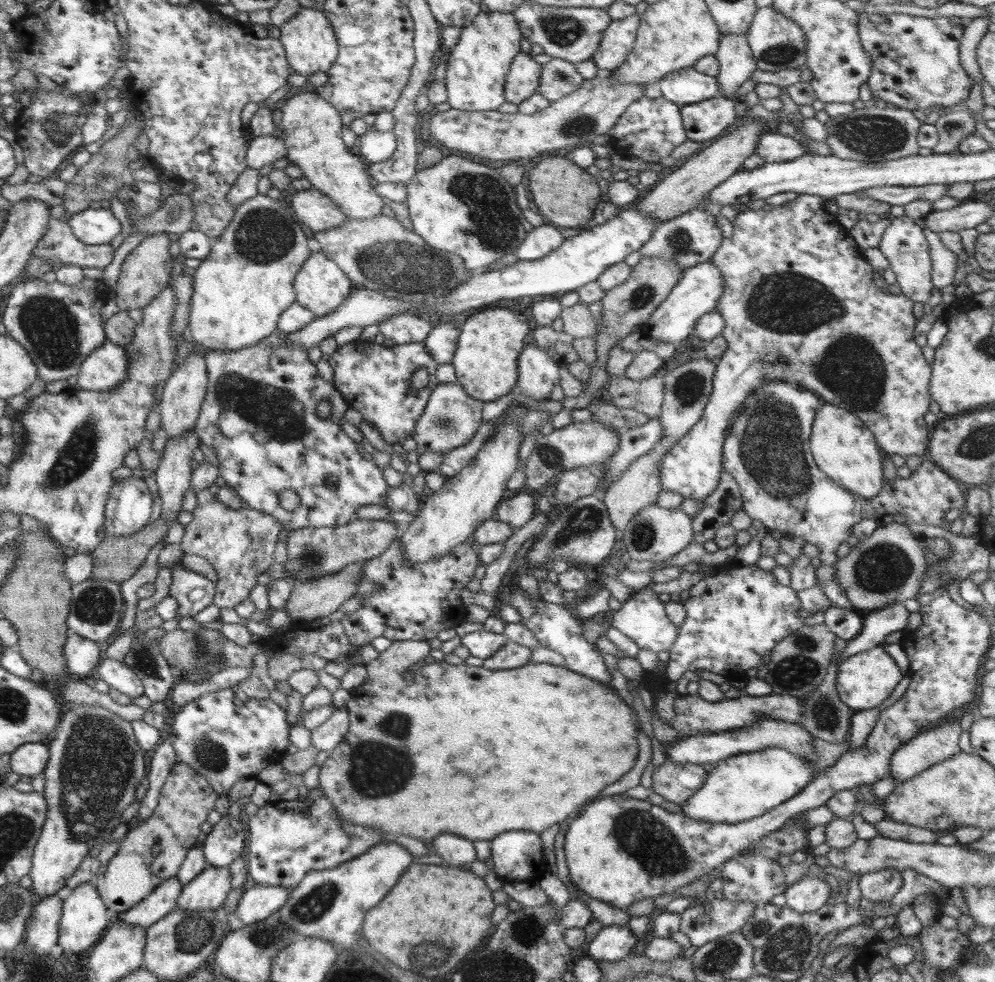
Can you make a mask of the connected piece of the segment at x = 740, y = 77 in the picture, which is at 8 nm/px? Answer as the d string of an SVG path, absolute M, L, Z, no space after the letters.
M724 35L720 37L715 53L719 63L718 80L720 94L728 99L736 97L740 86L757 70L753 53L746 43L745 35Z

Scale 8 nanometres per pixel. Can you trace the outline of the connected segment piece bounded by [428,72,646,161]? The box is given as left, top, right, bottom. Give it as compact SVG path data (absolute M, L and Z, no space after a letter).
M610 72L599 73L592 80L584 80L582 87L572 94L551 102L550 106L535 114L449 109L430 118L428 132L442 146L464 157L476 156L486 161L534 158L552 149L572 150L586 142L595 143L598 136L610 132L632 102L644 95L645 88L640 84L620 84Z

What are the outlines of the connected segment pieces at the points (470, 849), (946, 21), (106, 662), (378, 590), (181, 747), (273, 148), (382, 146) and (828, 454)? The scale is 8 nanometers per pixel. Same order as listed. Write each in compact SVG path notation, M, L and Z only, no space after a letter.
M452 834L436 836L433 847L436 854L444 860L446 865L458 867L462 864L472 864L474 860L477 860L472 841L452 836Z
M862 14L859 16L857 30L861 46L872 61L867 84L872 94L882 98L889 105L908 110L921 110L932 106L964 107L964 103L972 89L972 79L961 66L959 60L960 40L963 36L964 24L956 17L928 19L908 14L876 15Z
M105 657L97 666L98 676L111 688L122 692L131 699L144 695L144 686L140 677L124 661Z
M399 538L380 556L362 561L364 572L355 594L364 596L366 605L342 620L346 638L352 645L361 647L377 636L389 638L392 643L397 640L428 642L434 640L440 630L455 628L466 621L467 607L460 594L482 564L475 545L466 542L448 556L424 564L410 564L399 548Z
M223 688L208 692L188 701L174 716L171 728L174 732L171 746L180 764L188 764L200 776L208 780L208 784L218 795L227 794L233 783L240 779L257 778L261 770L272 763L278 763L292 743L289 740L290 724L286 722L286 710L268 698L248 698L244 705L234 704L232 688Z
M272 135L255 137L248 142L246 151L246 166L259 170L266 164L273 164L276 160L284 158L287 150L283 140Z
M370 125L361 137L357 138L356 145L359 145L358 154L369 166L372 163L379 163L390 159L396 151L396 138L390 132L377 132L375 127Z
M824 401L816 412L809 441L813 460L828 479L852 492L859 500L871 500L881 492L885 482L881 463L885 455L872 431L852 412Z

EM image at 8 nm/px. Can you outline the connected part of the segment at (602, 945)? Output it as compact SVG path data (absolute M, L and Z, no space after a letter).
M629 923L615 924L600 929L594 941L585 945L585 949L598 962L615 962L631 955L632 948L637 944L640 942L632 933Z

